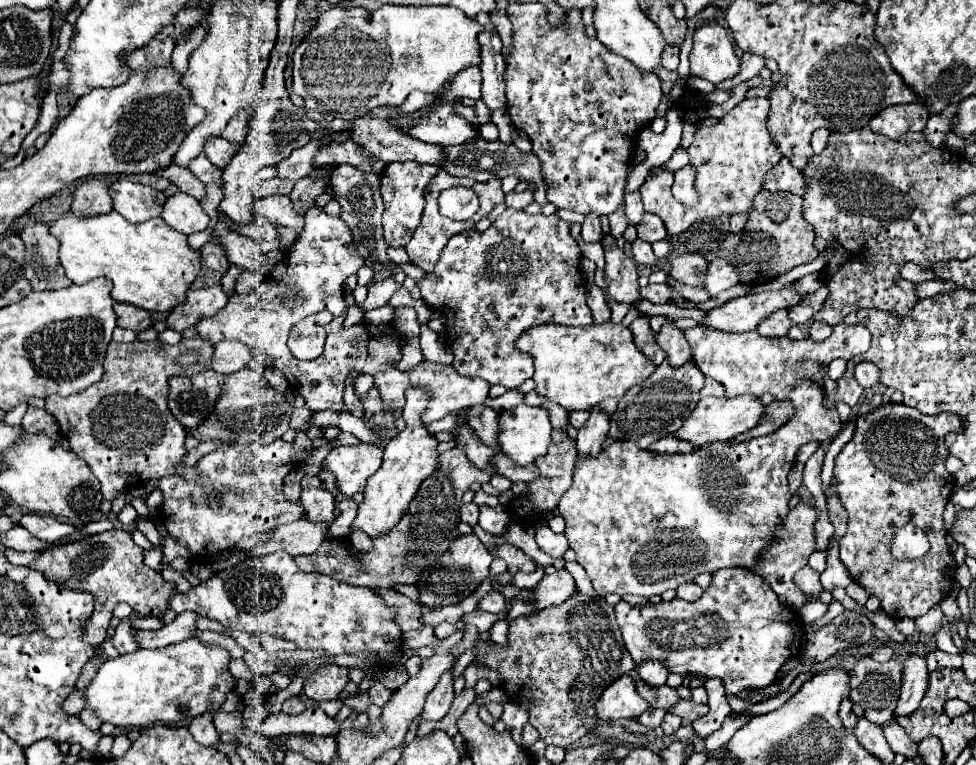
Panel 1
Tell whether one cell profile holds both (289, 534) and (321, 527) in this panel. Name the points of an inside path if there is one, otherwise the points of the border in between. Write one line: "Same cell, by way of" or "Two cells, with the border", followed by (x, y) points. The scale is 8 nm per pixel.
Same cell, by way of (304, 529)

